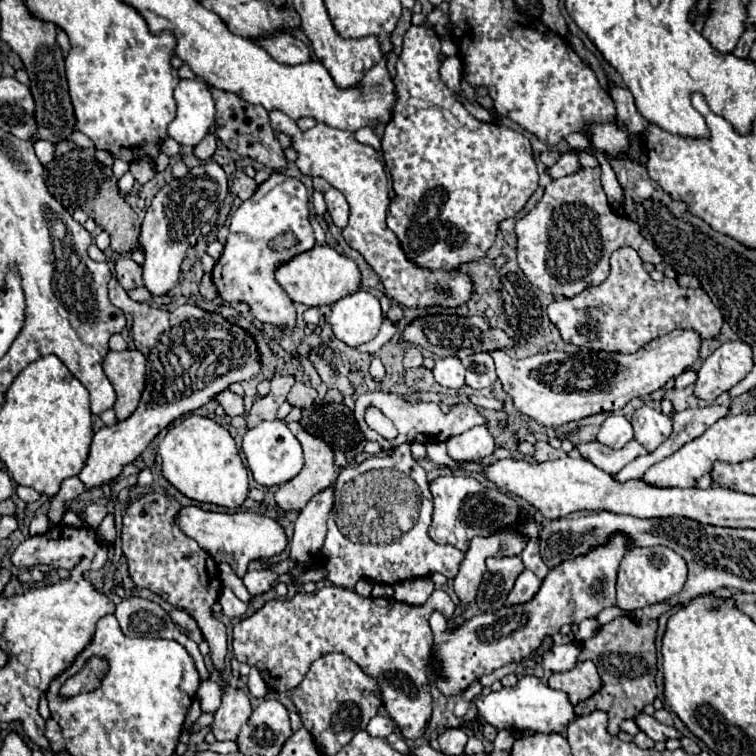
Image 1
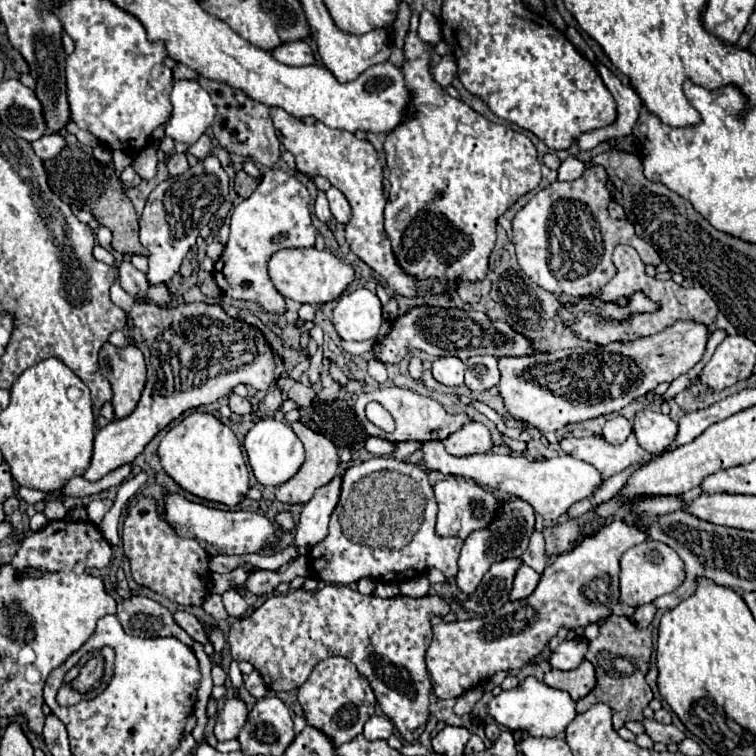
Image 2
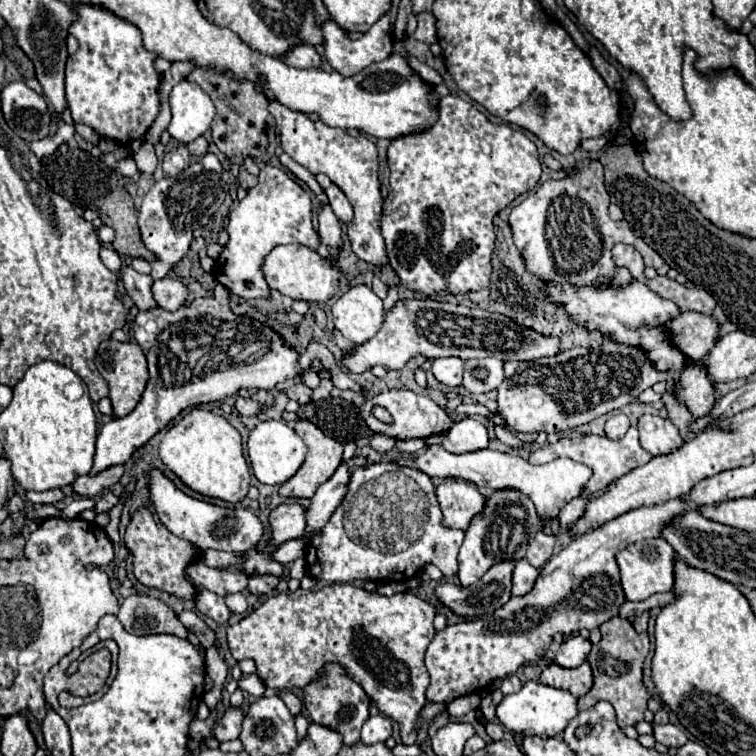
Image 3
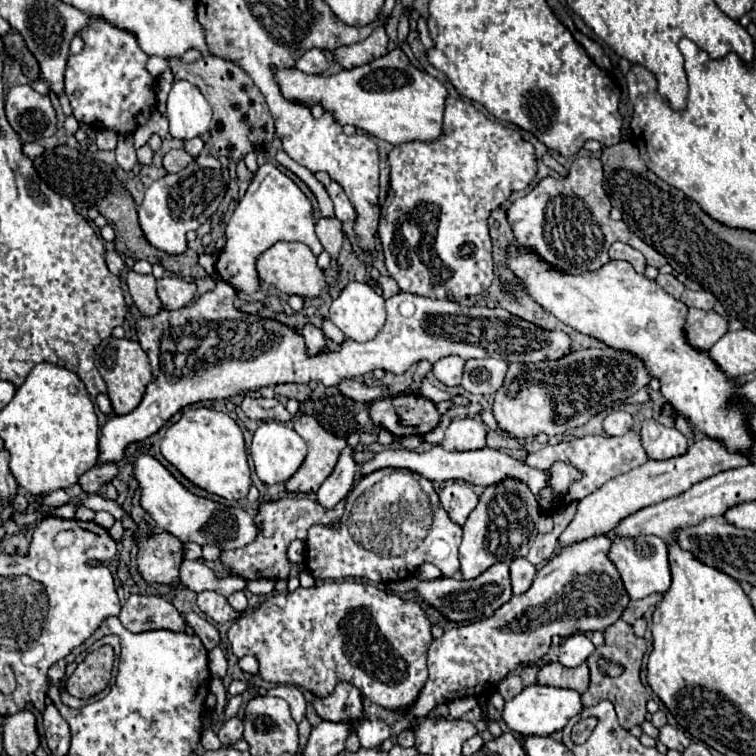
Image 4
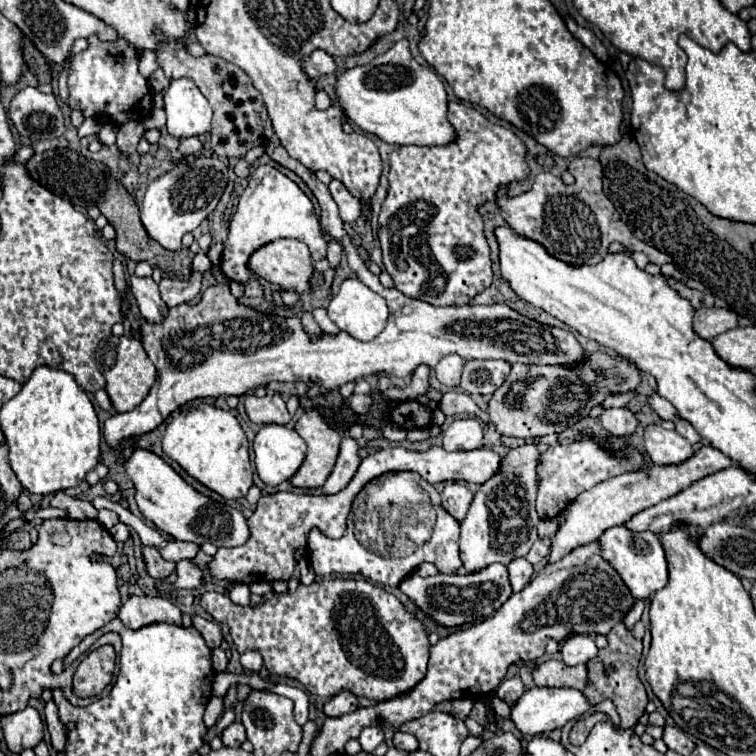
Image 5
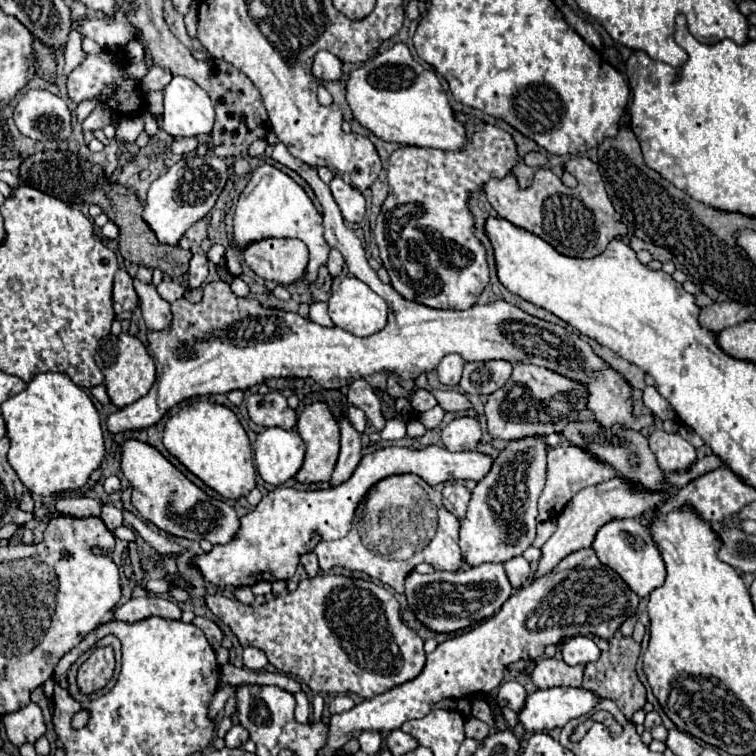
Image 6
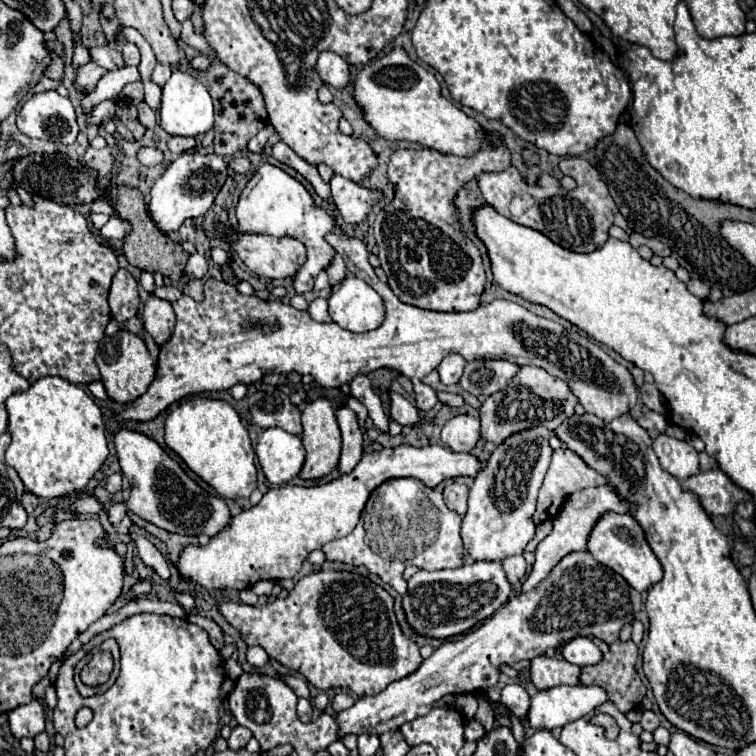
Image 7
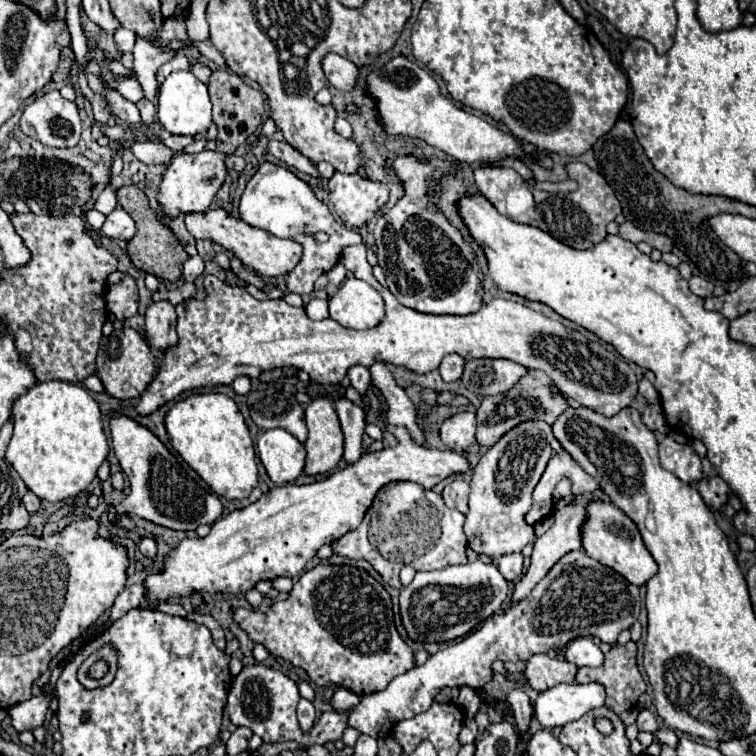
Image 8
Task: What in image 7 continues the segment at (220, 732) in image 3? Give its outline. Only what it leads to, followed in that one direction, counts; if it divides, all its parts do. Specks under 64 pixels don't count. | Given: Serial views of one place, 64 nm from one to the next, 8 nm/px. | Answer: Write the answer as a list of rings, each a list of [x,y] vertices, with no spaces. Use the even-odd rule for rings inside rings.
[[[236,726],[236,728],[232,730],[230,738],[228,738],[228,748],[230,748],[230,750],[240,750],[240,748],[244,748],[244,746],[248,744],[250,738],[252,738],[252,732],[250,732],[248,728]]]

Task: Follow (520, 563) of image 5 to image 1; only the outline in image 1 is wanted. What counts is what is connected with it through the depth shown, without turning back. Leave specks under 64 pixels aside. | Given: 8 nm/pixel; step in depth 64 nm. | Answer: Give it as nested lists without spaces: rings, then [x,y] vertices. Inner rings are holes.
[[[522,570],[522,574],[516,578],[516,584],[512,588],[512,592],[508,594],[508,602],[506,604],[524,604],[528,600],[532,600],[532,596],[538,592],[542,580],[530,572],[530,570]]]

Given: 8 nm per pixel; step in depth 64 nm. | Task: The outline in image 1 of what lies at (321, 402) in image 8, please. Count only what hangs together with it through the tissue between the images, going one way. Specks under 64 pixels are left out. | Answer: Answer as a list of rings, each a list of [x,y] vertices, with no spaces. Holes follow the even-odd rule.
[[[290,422],[288,428],[292,430],[292,434],[294,434],[294,436],[298,438],[298,442],[302,444],[306,462],[304,462],[304,468],[300,470],[298,476],[294,476],[292,480],[288,480],[288,482],[284,482],[284,484],[278,486],[274,498],[276,498],[276,502],[280,504],[280,508],[284,508],[284,510],[302,510],[316,492],[320,492],[320,490],[324,490],[324,488],[328,488],[328,486],[332,486],[332,484],[336,482],[338,470],[336,470],[336,466],[334,466],[334,452],[332,452],[332,448],[330,448],[324,440],[308,434],[298,422]]]

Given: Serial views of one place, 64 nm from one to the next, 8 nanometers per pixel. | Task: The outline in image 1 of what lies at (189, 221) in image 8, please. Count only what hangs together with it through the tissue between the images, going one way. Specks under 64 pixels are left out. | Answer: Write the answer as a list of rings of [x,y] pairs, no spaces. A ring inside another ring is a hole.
[[[314,246],[308,252],[302,252],[300,256],[294,256],[292,260],[280,264],[274,272],[276,282],[286,290],[286,294],[304,306],[324,306],[334,304],[336,300],[352,294],[360,286],[360,270],[354,260],[346,258],[344,254],[338,254],[330,246]]]

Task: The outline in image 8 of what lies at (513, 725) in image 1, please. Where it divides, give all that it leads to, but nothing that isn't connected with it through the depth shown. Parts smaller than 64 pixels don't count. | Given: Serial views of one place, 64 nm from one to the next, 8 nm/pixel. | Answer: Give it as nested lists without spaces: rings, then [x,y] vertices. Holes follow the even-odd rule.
[[[558,684],[554,688],[548,688],[546,692],[540,692],[536,698],[536,708],[534,708],[534,716],[538,718],[538,722],[544,728],[556,728],[556,726],[564,726],[568,722],[578,720],[580,716],[584,716],[588,710],[598,708],[604,704],[604,686],[602,684]]]

